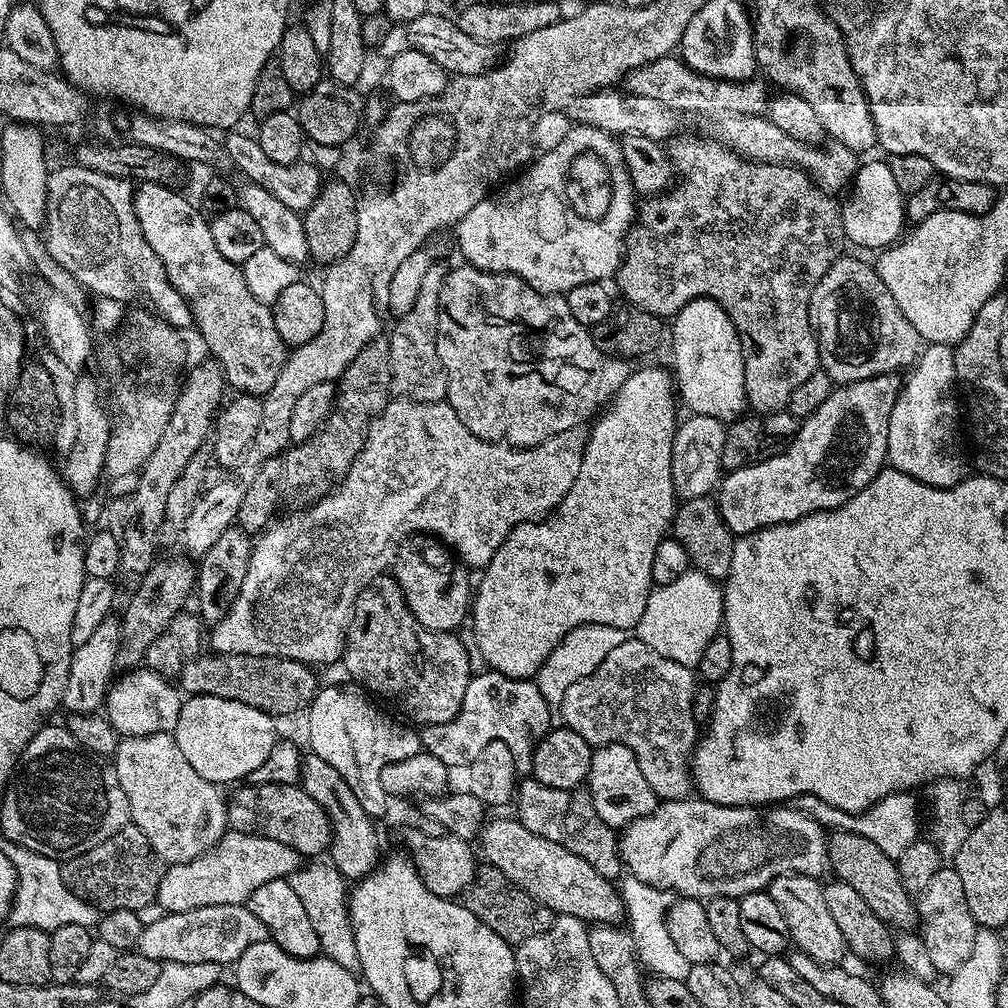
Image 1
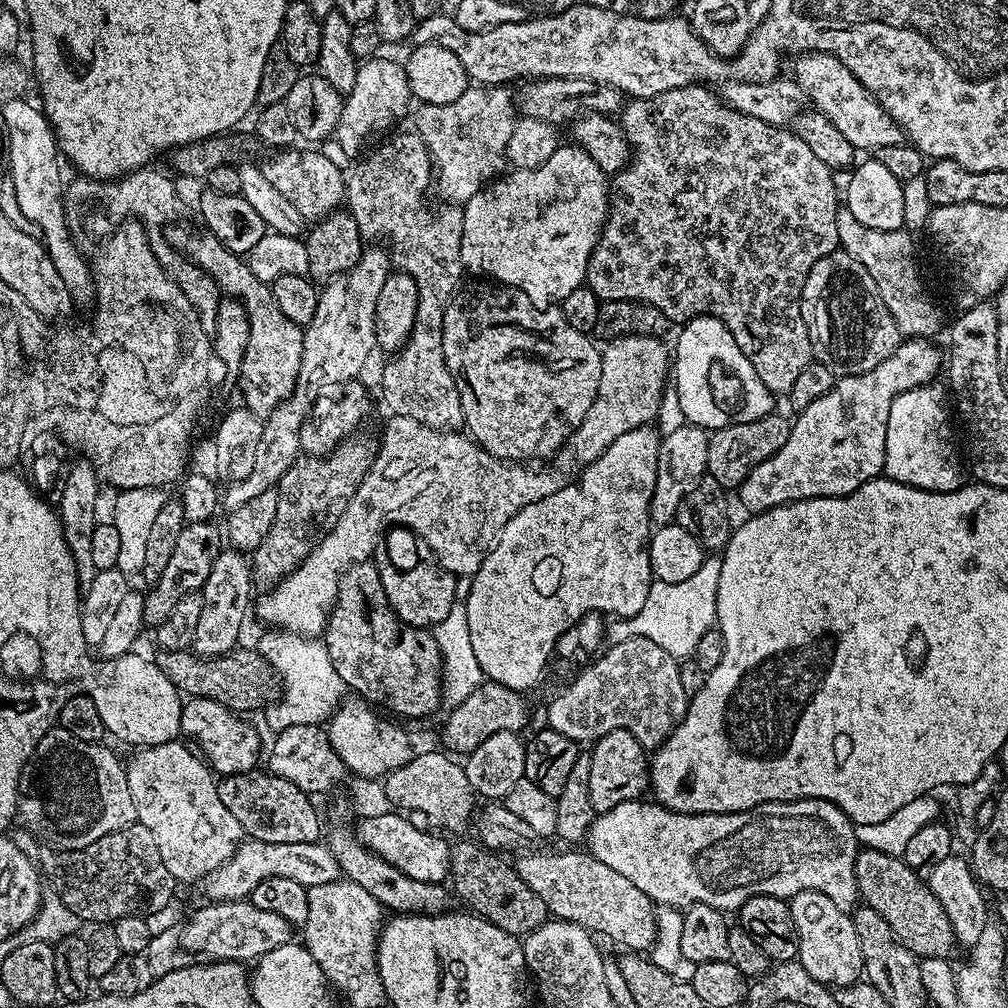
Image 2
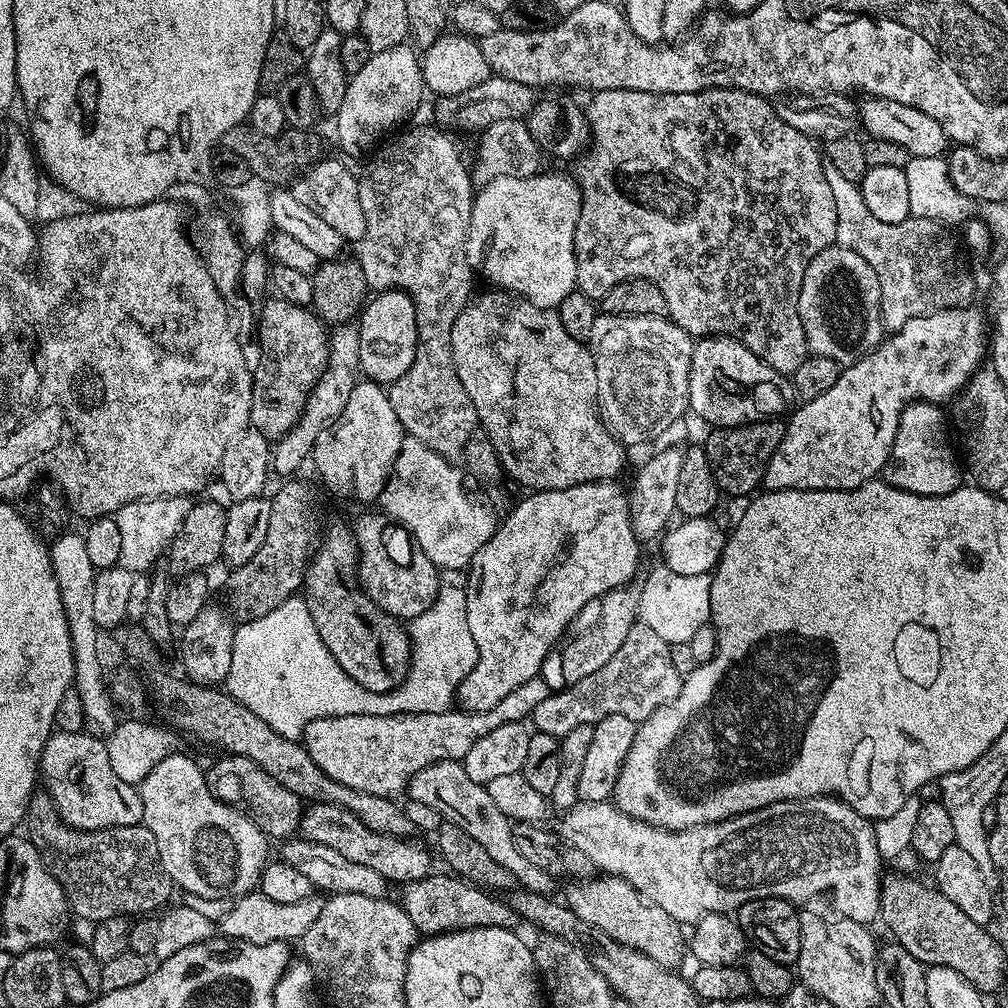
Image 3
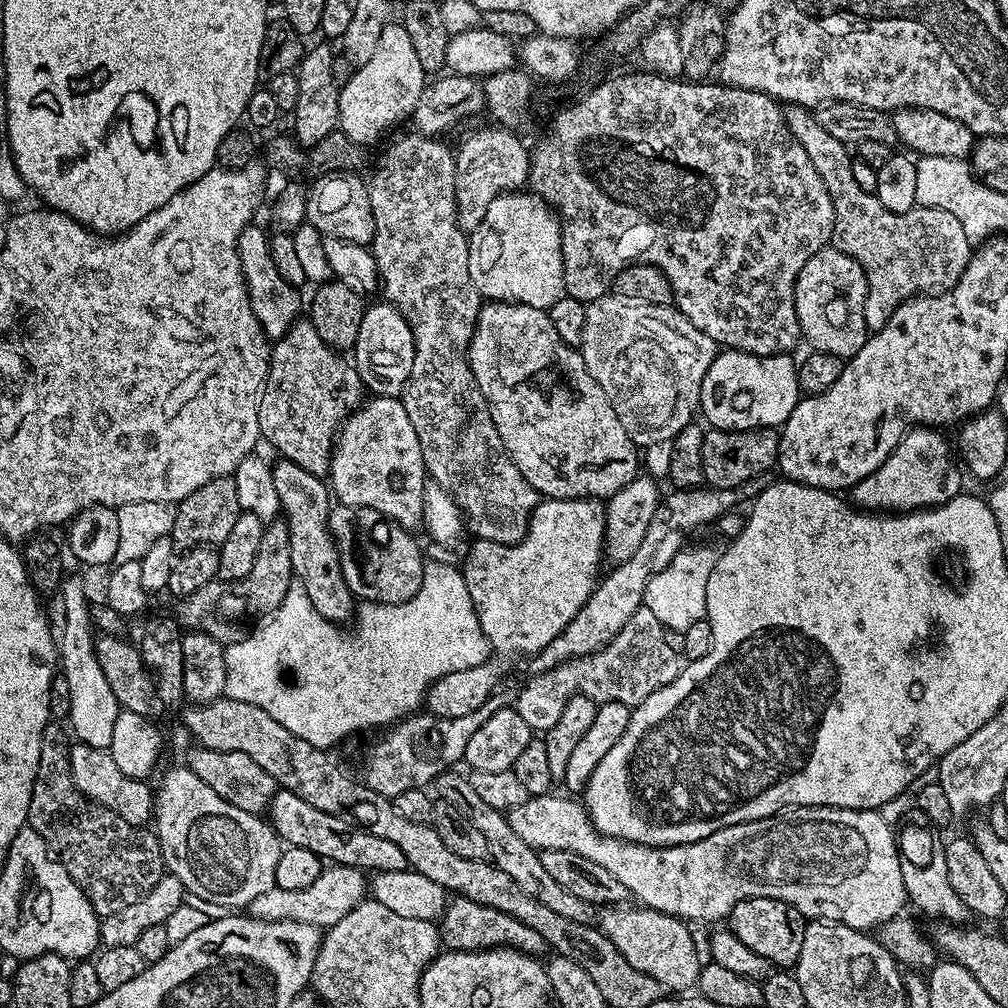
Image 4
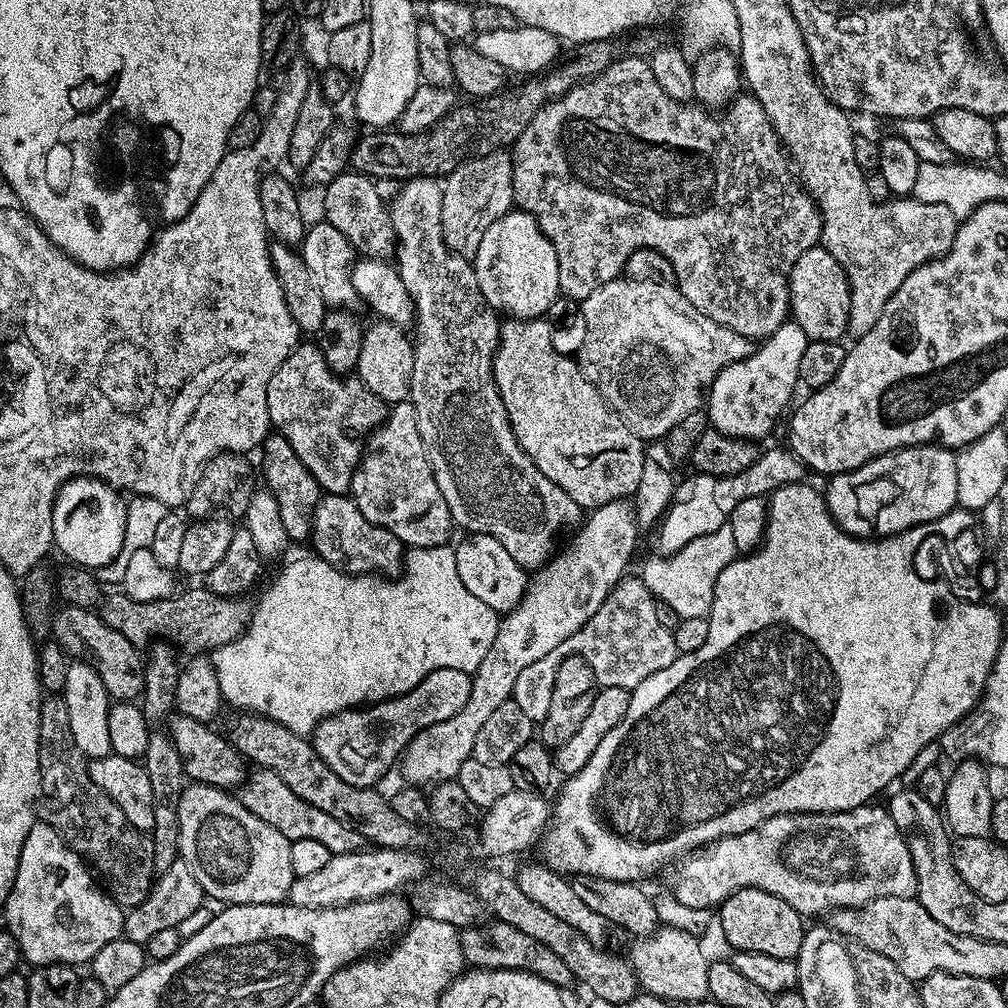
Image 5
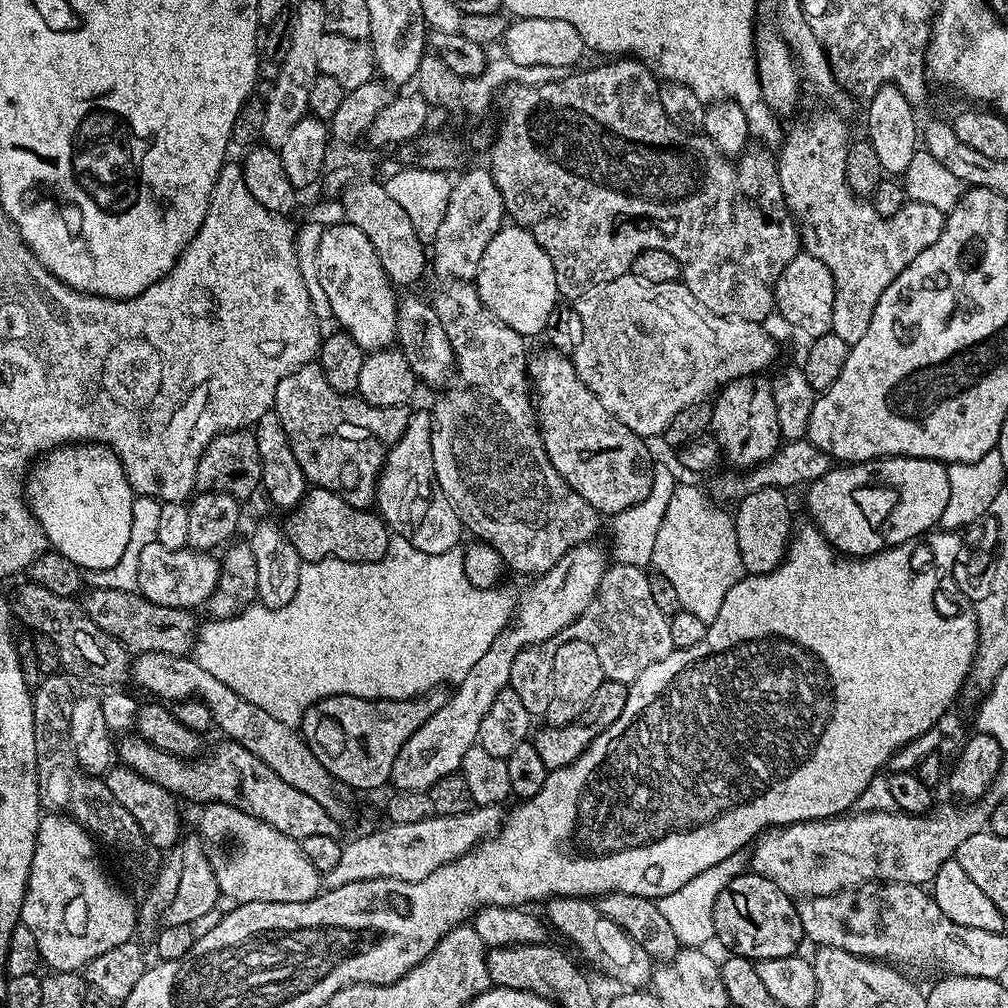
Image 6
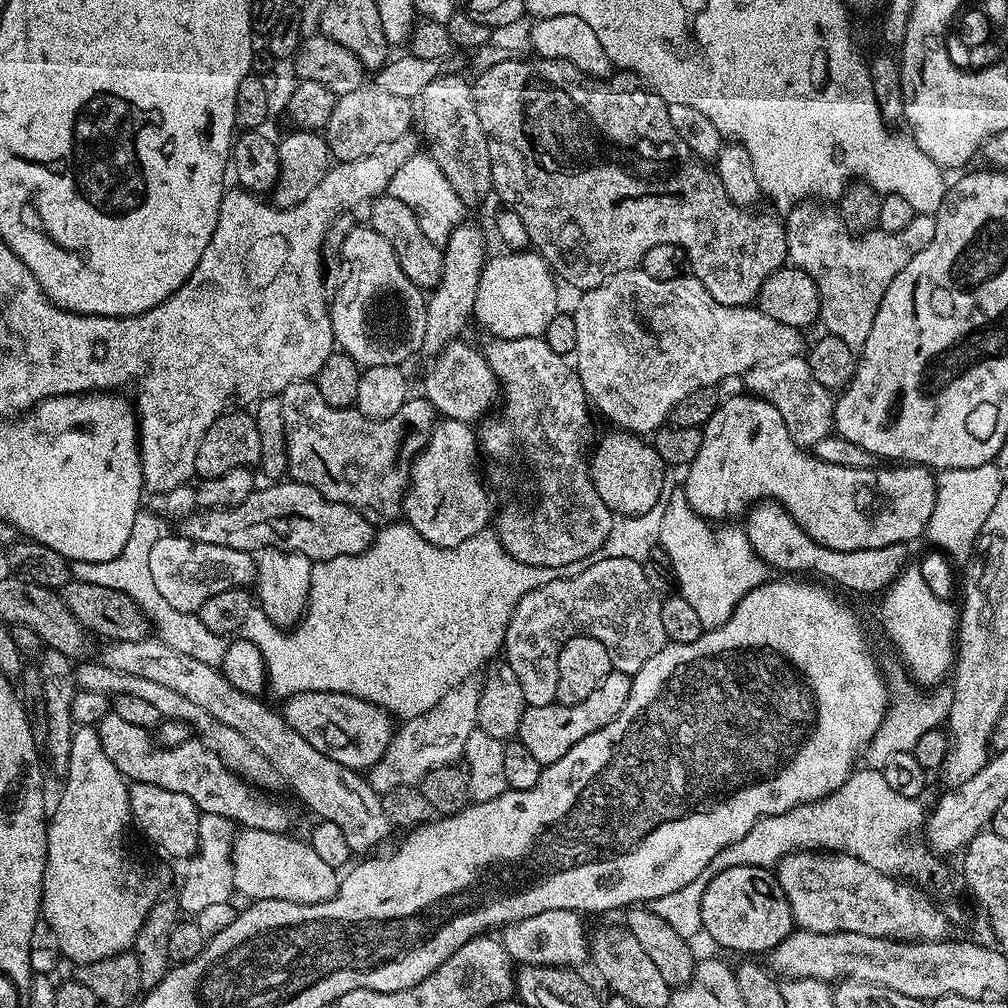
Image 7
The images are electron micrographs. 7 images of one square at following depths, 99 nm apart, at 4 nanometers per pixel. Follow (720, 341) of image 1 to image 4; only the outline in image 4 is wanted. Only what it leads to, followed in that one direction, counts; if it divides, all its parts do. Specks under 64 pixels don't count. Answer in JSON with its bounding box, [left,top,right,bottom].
[699,350,802,430]

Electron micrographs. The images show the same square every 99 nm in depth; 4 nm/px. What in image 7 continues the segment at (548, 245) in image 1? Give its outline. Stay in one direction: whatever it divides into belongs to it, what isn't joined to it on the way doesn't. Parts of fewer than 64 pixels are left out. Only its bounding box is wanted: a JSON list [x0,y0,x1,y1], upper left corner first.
[474,250,558,340]

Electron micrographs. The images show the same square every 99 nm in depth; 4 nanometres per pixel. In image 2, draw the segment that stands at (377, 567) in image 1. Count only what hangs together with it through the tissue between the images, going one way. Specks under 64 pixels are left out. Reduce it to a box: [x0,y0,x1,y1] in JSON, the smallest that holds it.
[254,336,670,638]

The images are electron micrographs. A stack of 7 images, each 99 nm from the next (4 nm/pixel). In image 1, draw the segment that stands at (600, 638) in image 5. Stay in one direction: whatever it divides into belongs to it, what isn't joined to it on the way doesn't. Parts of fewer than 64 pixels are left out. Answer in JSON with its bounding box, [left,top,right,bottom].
[559,640,698,799]

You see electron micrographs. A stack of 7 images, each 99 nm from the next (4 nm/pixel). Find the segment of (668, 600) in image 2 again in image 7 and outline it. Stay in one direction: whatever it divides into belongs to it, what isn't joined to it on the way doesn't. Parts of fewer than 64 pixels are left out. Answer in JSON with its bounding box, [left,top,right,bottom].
[659,490,770,626]

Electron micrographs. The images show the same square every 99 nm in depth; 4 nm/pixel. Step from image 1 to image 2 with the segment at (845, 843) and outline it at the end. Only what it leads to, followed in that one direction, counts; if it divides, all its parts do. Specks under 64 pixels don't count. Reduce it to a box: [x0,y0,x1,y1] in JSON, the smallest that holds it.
[854,847,957,960]

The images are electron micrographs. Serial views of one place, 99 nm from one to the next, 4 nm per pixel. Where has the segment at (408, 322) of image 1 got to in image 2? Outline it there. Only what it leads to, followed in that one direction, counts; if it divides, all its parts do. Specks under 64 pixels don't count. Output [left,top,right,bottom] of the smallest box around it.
[346,130,466,428]

